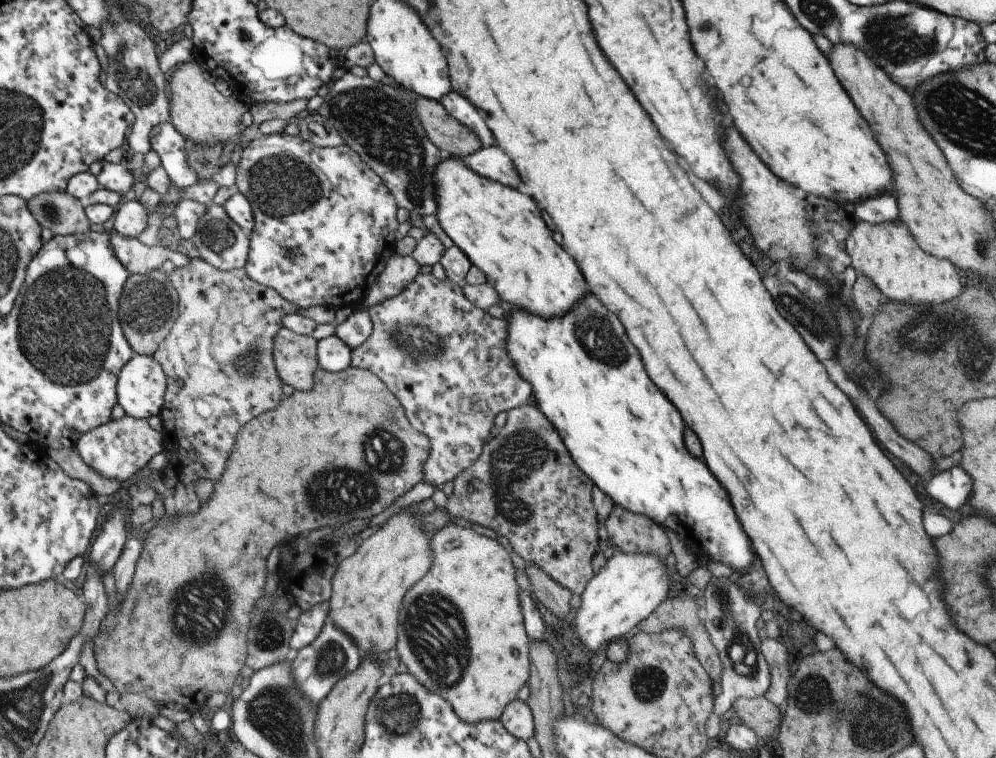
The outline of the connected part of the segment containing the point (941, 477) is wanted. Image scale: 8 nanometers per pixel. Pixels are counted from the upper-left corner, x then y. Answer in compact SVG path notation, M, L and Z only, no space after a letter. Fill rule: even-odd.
M956 466L951 470L937 472L936 478L932 478L926 490L944 506L958 510L968 502L968 496L972 492L972 478L966 476L960 466Z

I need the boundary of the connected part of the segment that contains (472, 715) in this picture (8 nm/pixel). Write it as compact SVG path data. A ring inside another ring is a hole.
M448 523L430 540L432 566L404 596L398 616L398 657L422 688L442 696L466 724L501 720L504 708L516 700L530 678L530 643L518 600L519 586L510 554L492 538L474 532L466 523Z

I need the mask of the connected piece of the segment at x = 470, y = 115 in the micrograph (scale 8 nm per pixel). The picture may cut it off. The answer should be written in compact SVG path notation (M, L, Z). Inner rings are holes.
M448 92L448 94L442 96L439 102L450 116L478 136L483 147L492 146L492 140L494 140L492 132L486 128L486 122L480 118L478 110L464 96L460 96L456 92Z

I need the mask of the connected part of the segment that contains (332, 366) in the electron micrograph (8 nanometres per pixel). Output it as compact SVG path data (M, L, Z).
M337 335L317 342L319 367L330 372L343 372L351 367L353 350Z

